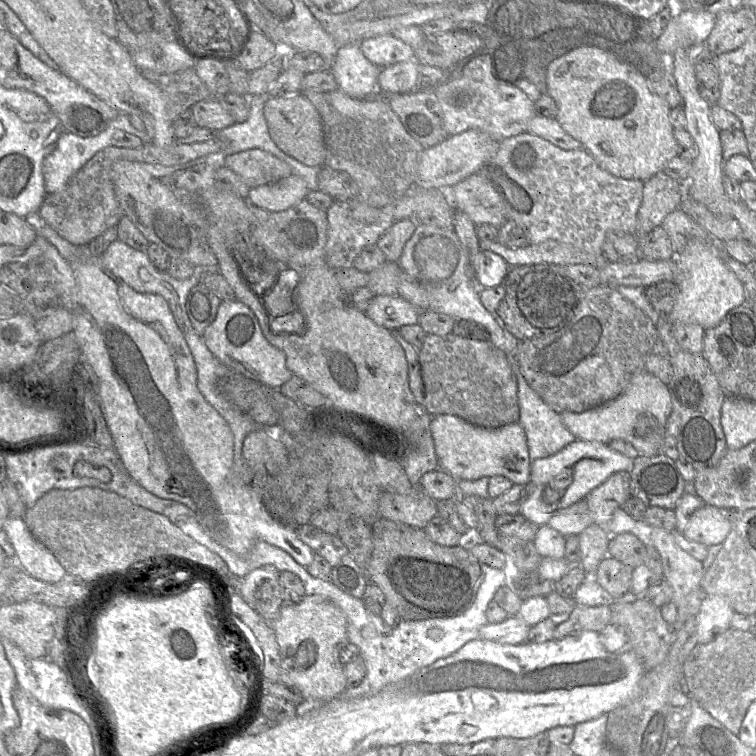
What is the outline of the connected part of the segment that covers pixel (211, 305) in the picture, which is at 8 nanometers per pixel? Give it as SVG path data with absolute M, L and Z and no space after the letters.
M204 285L194 286L186 300L187 315L195 331L203 336L206 328L214 321L222 300Z

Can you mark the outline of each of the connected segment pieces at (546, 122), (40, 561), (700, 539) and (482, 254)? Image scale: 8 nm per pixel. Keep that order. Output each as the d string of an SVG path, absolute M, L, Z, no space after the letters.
M535 114L528 123L527 132L537 135L563 150L584 149L583 144L567 133L554 118Z
M8 517L3 531L15 550L17 564L33 578L57 583L67 574L55 556L32 535L23 517Z
M704 504L682 532L689 540L707 547L722 544L733 530L731 515L715 506Z
M481 250L474 257L474 272L480 288L502 285L511 267L500 255Z

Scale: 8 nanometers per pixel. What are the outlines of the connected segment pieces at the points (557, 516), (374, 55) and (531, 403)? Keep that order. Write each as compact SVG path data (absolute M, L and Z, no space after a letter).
M586 499L556 512L547 522L549 527L557 530L564 537L579 535L592 524L594 524L593 518Z
M391 34L374 36L359 42L365 57L379 68L414 59L413 48Z
M513 366L513 370L516 375L518 386L518 424L520 424L525 431L531 462L536 459L553 456L577 438L563 424L561 414L554 411L529 386L520 369L515 369Z

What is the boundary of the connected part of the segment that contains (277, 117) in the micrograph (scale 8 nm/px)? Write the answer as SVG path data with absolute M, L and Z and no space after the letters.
M303 93L270 97L264 104L263 113L270 137L282 152L306 166L316 167L324 164L326 149L323 123L317 109Z

